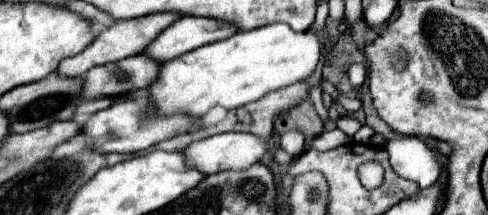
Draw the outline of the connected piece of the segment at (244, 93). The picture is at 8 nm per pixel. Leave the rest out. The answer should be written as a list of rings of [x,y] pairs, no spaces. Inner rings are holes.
[[[268,24],[262,28],[254,28],[254,30],[242,30],[226,40],[206,44],[184,56],[168,60],[162,66],[158,80],[150,86],[150,104],[154,106],[156,114],[162,114],[162,116],[186,112],[186,114],[198,116],[198,118],[204,116],[210,108],[214,108],[218,104],[228,110],[240,108],[244,104],[260,100],[262,96],[266,96],[274,90],[292,86],[296,82],[304,82],[316,70],[318,60],[322,58],[322,50],[324,50],[324,42],[318,34],[308,32],[308,30],[294,32],[288,24]]]

